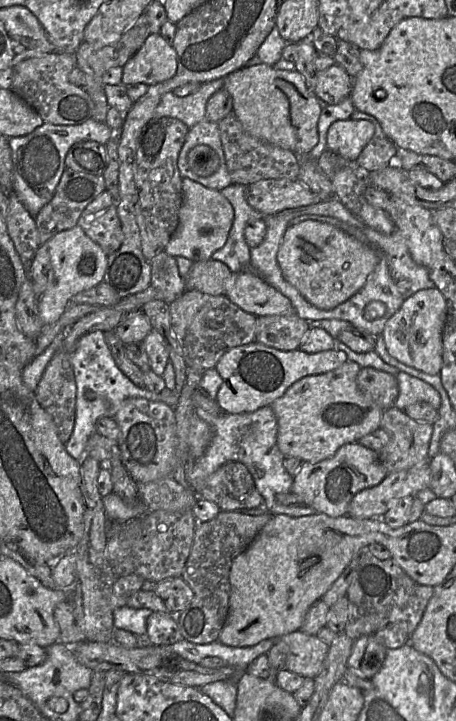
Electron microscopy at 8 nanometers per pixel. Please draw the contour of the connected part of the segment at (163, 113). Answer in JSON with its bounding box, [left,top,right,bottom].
[153,79,223,128]

